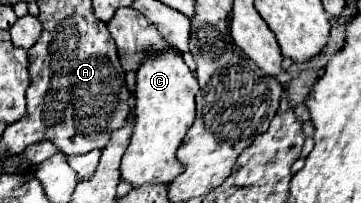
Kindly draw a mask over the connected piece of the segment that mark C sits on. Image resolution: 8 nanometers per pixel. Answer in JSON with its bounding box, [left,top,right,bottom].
[122,49,198,187]

